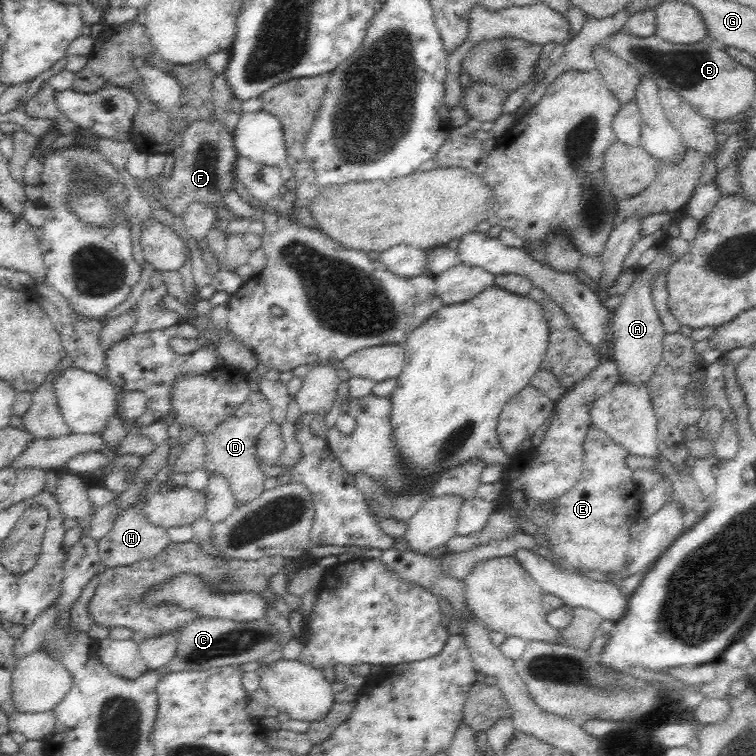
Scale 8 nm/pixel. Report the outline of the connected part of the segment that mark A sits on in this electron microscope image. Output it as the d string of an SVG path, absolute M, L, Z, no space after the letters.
M658 256L645 268L638 268L635 281L612 313L613 338L610 361L616 363L619 382L627 382L630 386L642 386L654 376L656 366L660 364L666 333L652 301L651 278L656 271L667 269L670 264L672 261L666 256Z

